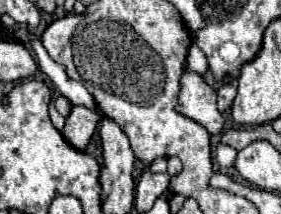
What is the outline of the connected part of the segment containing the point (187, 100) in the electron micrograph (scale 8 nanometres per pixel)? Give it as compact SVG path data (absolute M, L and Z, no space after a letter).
M192 70L182 76L182 90L176 110L188 118L194 118L210 134L218 134L222 130L224 120L216 108L216 90Z

